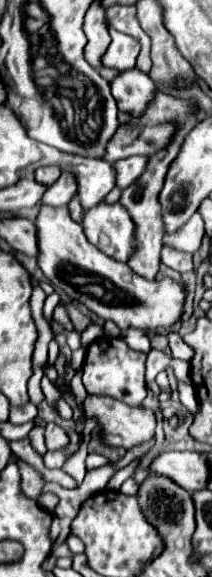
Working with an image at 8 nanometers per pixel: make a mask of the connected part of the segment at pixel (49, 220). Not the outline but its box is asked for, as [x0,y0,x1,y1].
[35,204,185,328]

